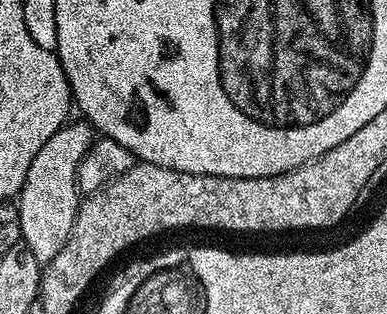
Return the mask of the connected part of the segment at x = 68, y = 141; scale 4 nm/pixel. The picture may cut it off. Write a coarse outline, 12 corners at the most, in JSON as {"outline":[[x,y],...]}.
{"outline":[[71,121],[44,142],[16,198],[43,266],[72,234],[78,168],[95,139]]}

